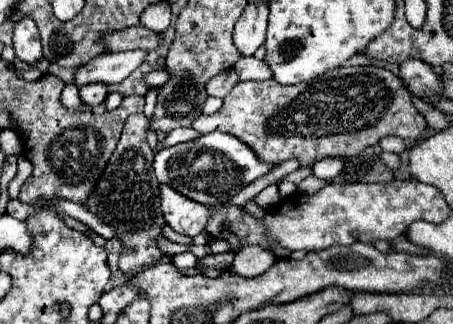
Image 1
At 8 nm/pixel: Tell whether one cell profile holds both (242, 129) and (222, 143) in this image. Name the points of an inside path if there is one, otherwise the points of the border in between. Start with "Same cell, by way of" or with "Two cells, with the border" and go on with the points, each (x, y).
Two cells, with the border (201, 135), (215, 131), (231, 134), (238, 140), (243, 140), (244, 144), (247, 144), (261, 161), (273, 167)

